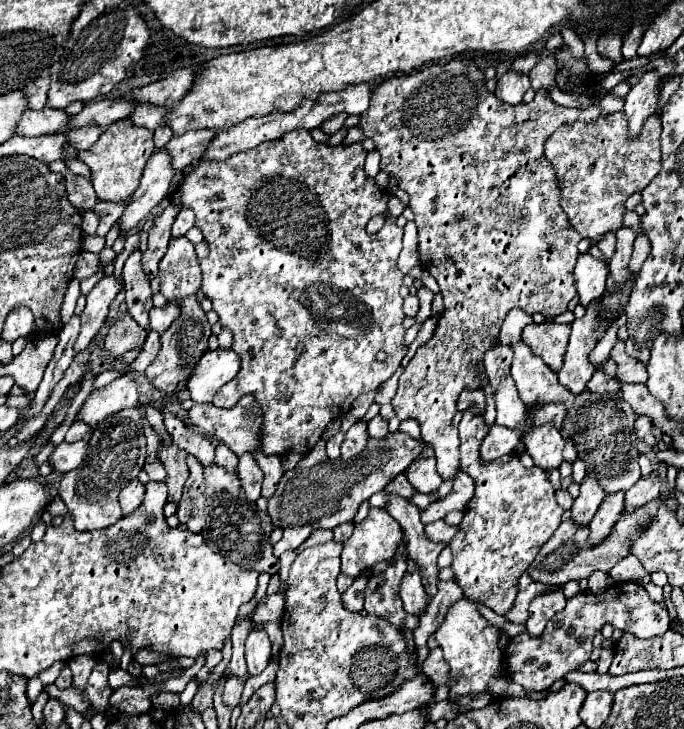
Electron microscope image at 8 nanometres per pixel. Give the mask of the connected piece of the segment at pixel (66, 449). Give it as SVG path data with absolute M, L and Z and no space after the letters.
M79 440L79 442L73 442L73 444L59 444L51 456L49 456L49 464L53 466L55 472L69 472L73 468L77 468L85 456L85 450L87 450L87 442L85 440Z

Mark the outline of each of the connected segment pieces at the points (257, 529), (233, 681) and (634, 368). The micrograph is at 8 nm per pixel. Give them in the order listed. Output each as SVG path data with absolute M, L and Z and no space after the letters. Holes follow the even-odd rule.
M193 456L187 458L187 466L191 474L183 486L183 496L177 512L181 524L185 524L191 532L201 534L211 550L227 556L235 564L257 572L277 574L279 562L273 556L273 548L269 544L271 518L261 512L255 502L245 498L237 468L235 472L227 472L217 464L211 464L211 468L203 468L203 464L199 464L199 460L195 460ZM247 546L253 546L251 556L247 556Z
M245 676L245 678L229 678L229 680L227 680L227 684L225 684L225 692L223 692L223 700L225 700L225 704L229 704L229 706L239 704L245 682L247 682L247 676Z
M617 340L617 344L611 350L611 358L617 364L617 378L621 382L633 382L633 384L645 384L647 382L647 370L645 364L635 362L627 352L625 352L625 342Z

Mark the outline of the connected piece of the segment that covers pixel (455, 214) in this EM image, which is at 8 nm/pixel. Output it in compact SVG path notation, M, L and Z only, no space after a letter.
M455 58L443 64L433 64L427 68L421 68L413 74L401 74L401 76L391 76L385 82L381 82L375 92L371 92L371 104L367 108L367 112L363 112L359 116L357 128L363 130L363 134L367 138L371 138L375 142L375 150L381 154L381 170L387 172L389 176L393 176L399 184L399 188L403 188L409 194L409 208L415 214L415 224L417 224L417 232L419 232L419 258L421 258L421 266L439 282L441 294L445 298L445 310L437 322L435 334L433 338L421 346L417 350L417 354L413 356L413 360L409 362L409 366L403 370L401 378L399 378L399 390L393 398L393 408L395 408L395 416L399 420L405 418L415 418L421 424L421 438L433 446L435 450L435 460L437 460L437 472L441 474L443 480L453 480L459 474L459 434L457 428L451 424L455 412L457 412L457 398L461 394L463 388L483 388L483 380L485 374L479 372L477 374L477 364L483 362L483 354L499 344L499 328L507 316L509 310L513 308L521 308L527 314L535 314L541 312L545 316L559 316L567 310L567 304L571 302L571 298L577 294L575 292L575 280L573 280L573 268L579 256L577 244L581 242L579 232L575 232L575 228L571 228L571 224L567 222L567 214L563 212L561 204L559 204L559 186L555 180L555 174L551 170L551 164L545 160L543 156L543 146L545 140L565 122L575 122L575 120L593 120L597 116L605 116L605 114L613 114L623 110L623 96L613 96L613 94L605 94L599 104L593 104L585 110L575 110L575 108L563 108L557 106L547 90L537 90L535 100L525 104L503 104L493 92L489 92L485 88L485 74L467 58Z

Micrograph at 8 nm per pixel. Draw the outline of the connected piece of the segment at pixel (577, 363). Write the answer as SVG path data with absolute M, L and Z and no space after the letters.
M595 300L587 306L587 314L583 318L573 320L571 340L567 346L563 368L557 372L559 384L563 384L569 392L579 396L587 382L591 380L595 368L589 362L589 352L595 348L597 340L605 332L605 320L599 316L601 300Z

